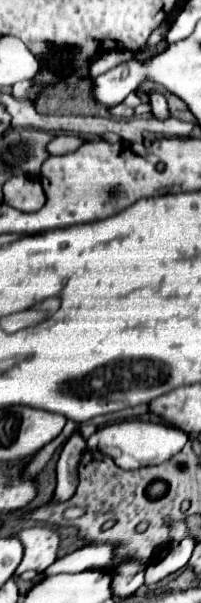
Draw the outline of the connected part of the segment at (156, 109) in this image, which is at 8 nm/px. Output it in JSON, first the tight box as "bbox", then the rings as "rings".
{"bbox":[150,92,170,120],"rings":[[[152,92],[150,94],[150,106],[152,106],[152,114],[156,120],[166,120],[170,114],[168,114],[168,104],[166,104],[166,98],[158,92]]]}

